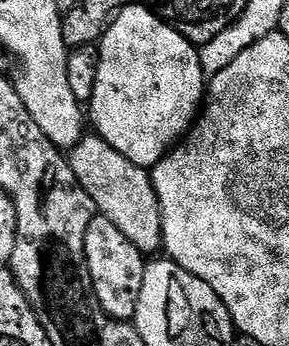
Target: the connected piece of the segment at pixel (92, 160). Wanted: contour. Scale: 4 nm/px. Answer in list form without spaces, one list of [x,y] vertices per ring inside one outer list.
[[[87,133],[72,147],[68,161],[78,183],[92,196],[95,211],[103,214],[140,252],[147,256],[163,249],[162,245],[162,213],[160,200],[156,196],[154,179],[145,165],[128,160],[128,156],[120,156],[112,144],[108,144],[97,133]]]

